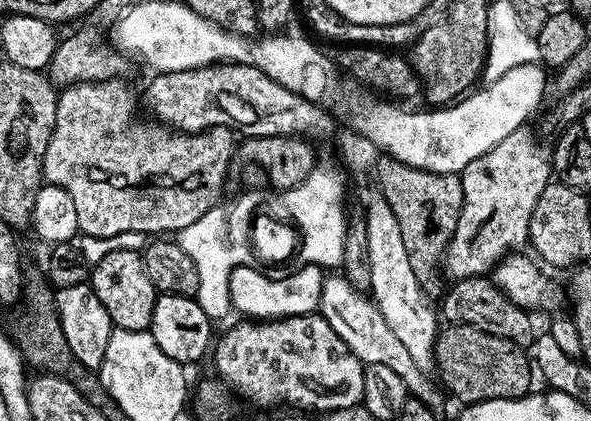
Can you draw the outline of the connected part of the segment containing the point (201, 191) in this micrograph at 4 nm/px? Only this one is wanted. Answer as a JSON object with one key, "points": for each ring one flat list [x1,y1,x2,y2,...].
{"points":[[122,78,102,79,96,83,73,83,64,86,57,95,57,117,55,128,49,137,49,145,45,149,43,158,43,178,52,187,65,189,69,193,73,206,77,209,77,225,84,235,97,238,114,237,119,233,129,233,130,230,143,231,148,237,158,236,160,233,178,233,186,226,193,224,199,217,209,213,217,207,218,199,223,195,223,182,227,179,227,170,231,167,231,154,237,151,237,135,230,127,210,127,205,133,187,133,178,143,175,139,167,139,168,128,154,118,134,119,131,114,135,111,135,95,123,84]]}

